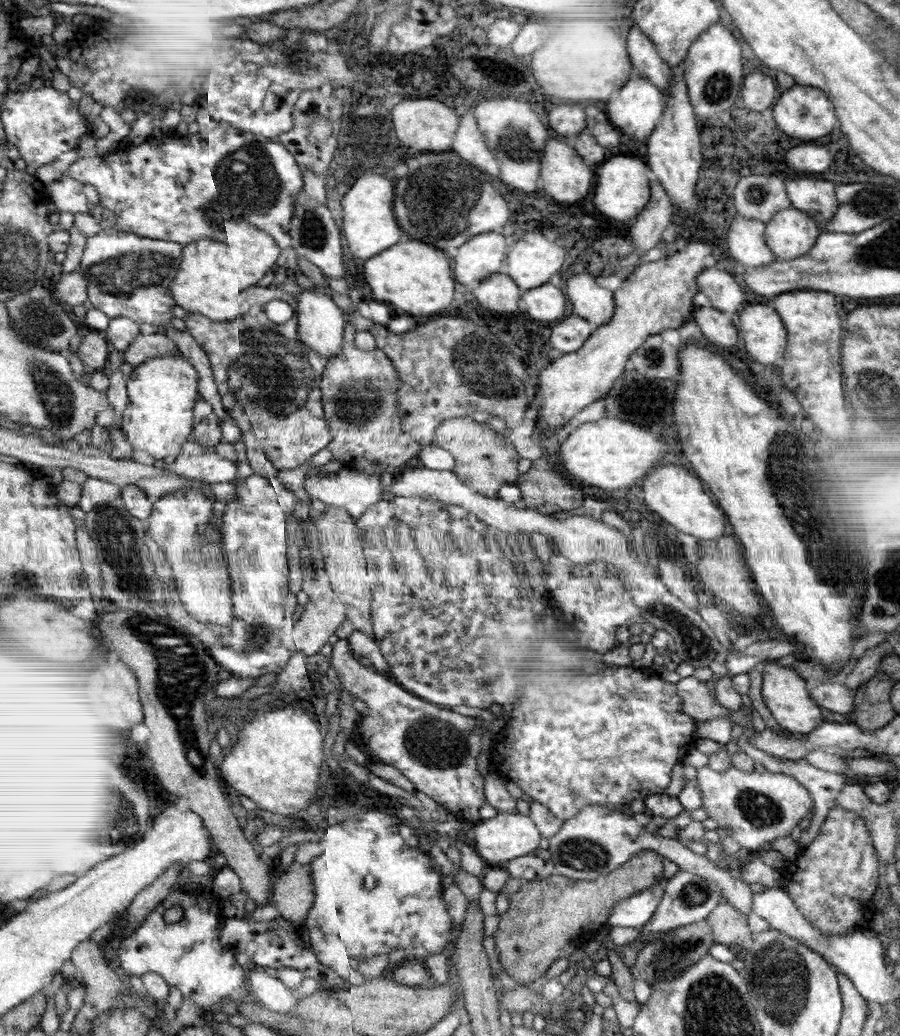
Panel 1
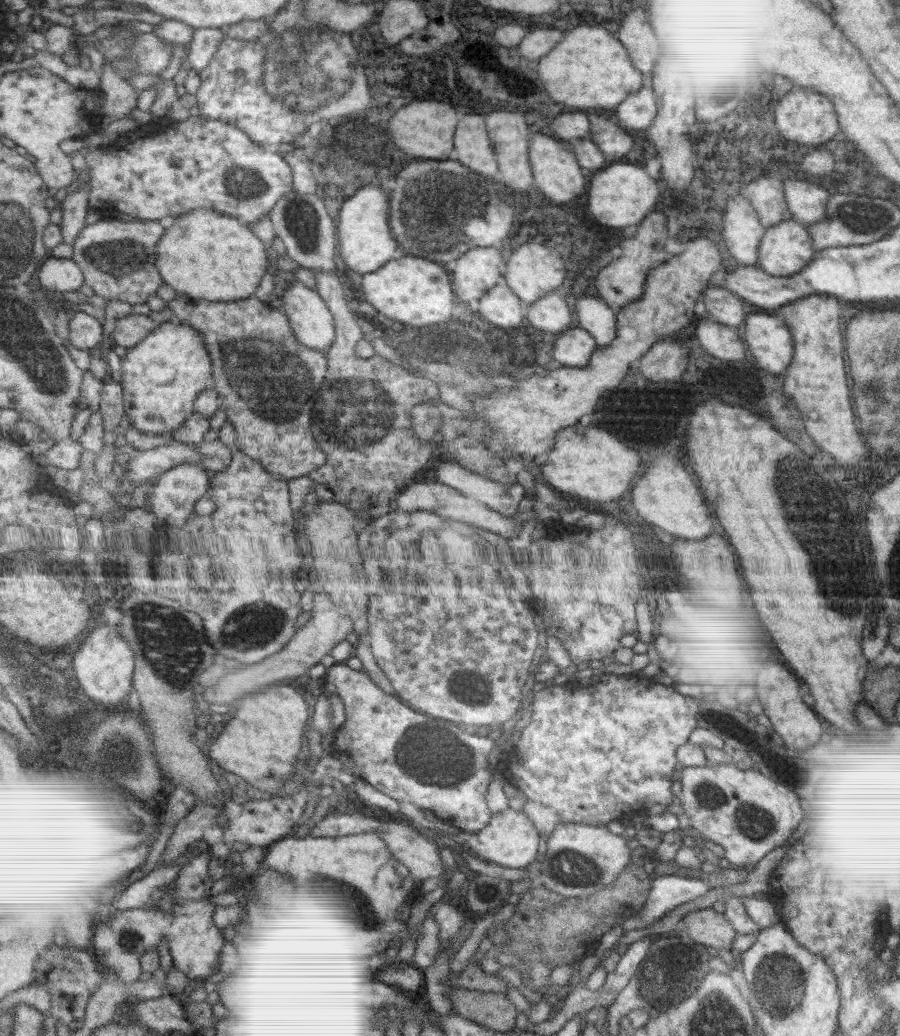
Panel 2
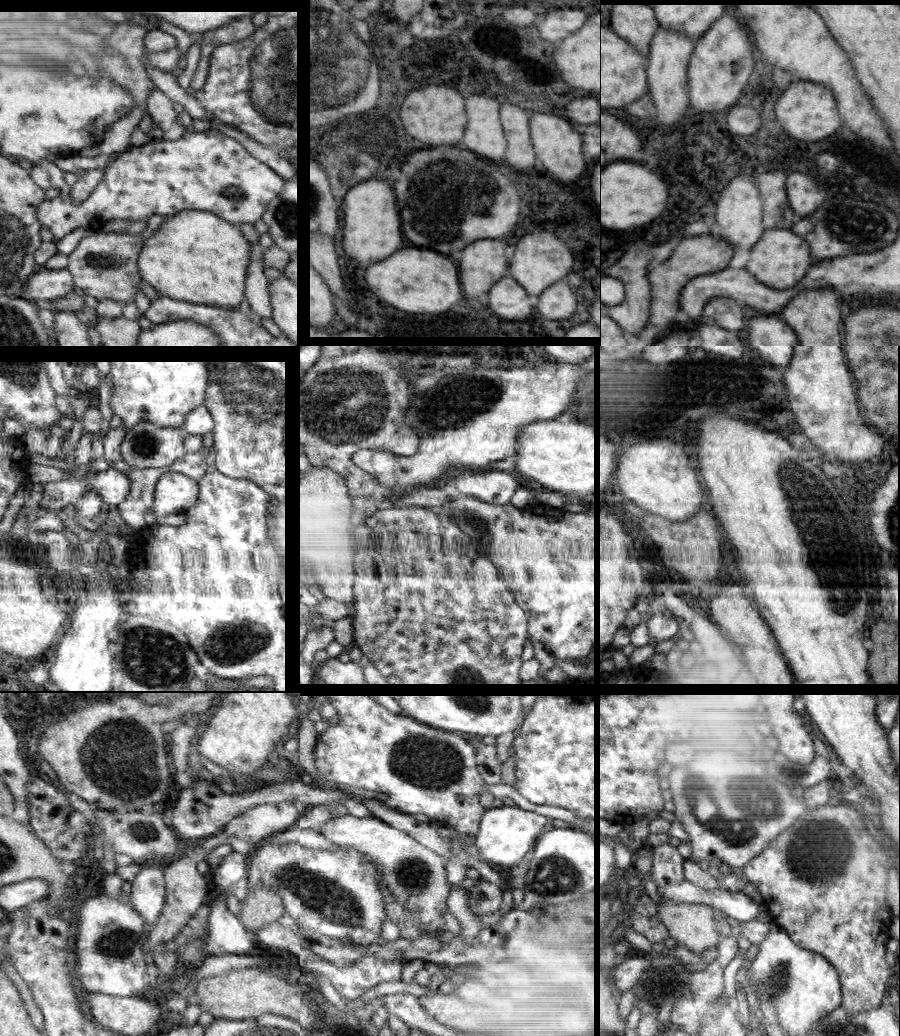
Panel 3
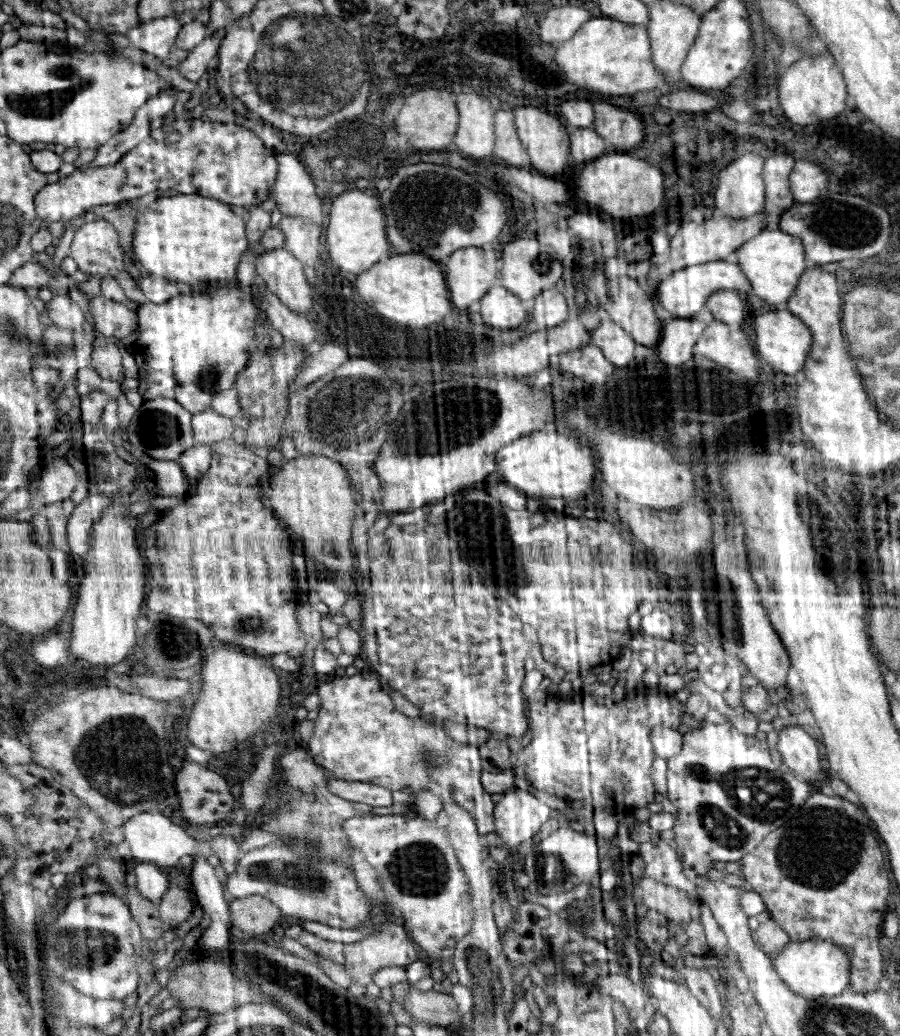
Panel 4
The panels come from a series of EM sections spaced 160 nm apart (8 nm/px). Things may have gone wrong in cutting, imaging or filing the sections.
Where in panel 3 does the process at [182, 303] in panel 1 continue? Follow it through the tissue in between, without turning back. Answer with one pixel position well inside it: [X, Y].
[195, 256]

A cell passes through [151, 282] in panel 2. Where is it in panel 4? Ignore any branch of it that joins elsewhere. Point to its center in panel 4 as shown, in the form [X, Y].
[95, 248]

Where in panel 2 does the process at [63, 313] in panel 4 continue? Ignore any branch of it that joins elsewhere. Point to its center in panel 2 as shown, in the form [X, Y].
[85, 331]

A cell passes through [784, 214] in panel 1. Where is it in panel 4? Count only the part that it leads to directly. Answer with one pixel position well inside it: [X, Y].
[773, 262]

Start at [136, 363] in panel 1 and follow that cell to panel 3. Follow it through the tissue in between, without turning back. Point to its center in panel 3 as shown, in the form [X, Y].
[121, 336]

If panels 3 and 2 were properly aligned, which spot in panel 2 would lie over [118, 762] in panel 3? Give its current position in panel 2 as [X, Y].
[119, 760]

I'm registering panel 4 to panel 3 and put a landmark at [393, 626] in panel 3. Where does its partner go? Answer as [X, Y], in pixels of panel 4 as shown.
[400, 633]

